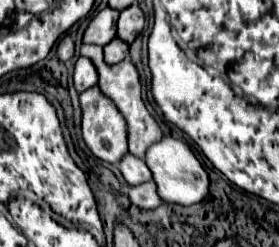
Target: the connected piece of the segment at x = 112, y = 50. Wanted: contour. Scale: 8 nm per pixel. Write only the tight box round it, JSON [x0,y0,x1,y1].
[104,40,128,64]

